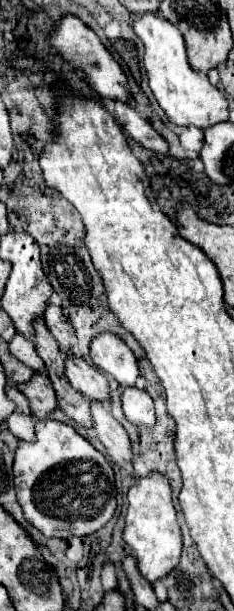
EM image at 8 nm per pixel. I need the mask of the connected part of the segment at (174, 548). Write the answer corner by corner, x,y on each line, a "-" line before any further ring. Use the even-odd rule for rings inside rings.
151,472
149,476
137,480
137,484
129,488
127,498
129,498
129,510
125,516
123,540
131,546
135,558
139,562
141,574
151,584
155,584
157,580
163,580
179,564
181,548
183,548
169,480
159,472

